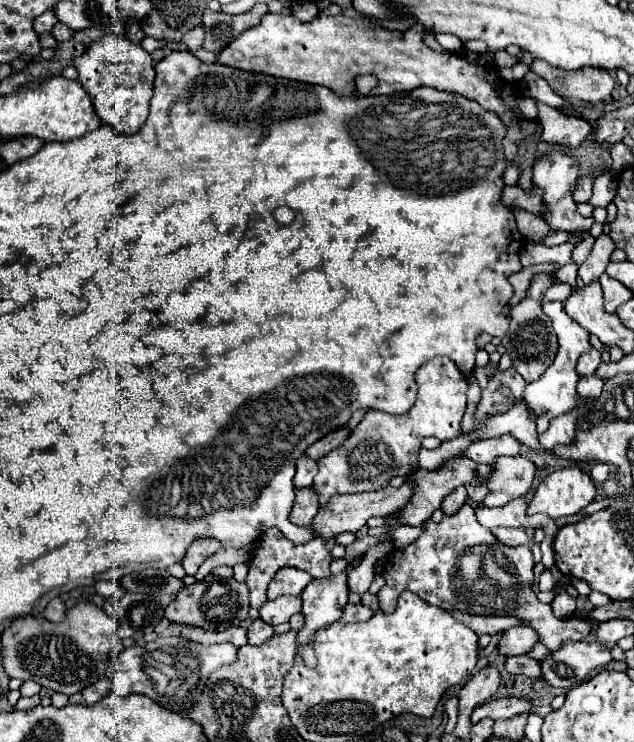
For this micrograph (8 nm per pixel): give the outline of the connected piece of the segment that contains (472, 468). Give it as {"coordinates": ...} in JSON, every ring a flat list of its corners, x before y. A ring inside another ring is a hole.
{"coordinates":[[454,458,450,462,446,462,440,470,416,470,414,474,414,482,416,482,416,492,412,496,412,500,406,504,404,510,400,510,400,518,406,526,422,526,422,522,426,522,434,510,440,508,442,500,458,486,466,486,466,484,486,484,486,478,490,478,490,466,488,464,478,464,474,460,468,458]]}

